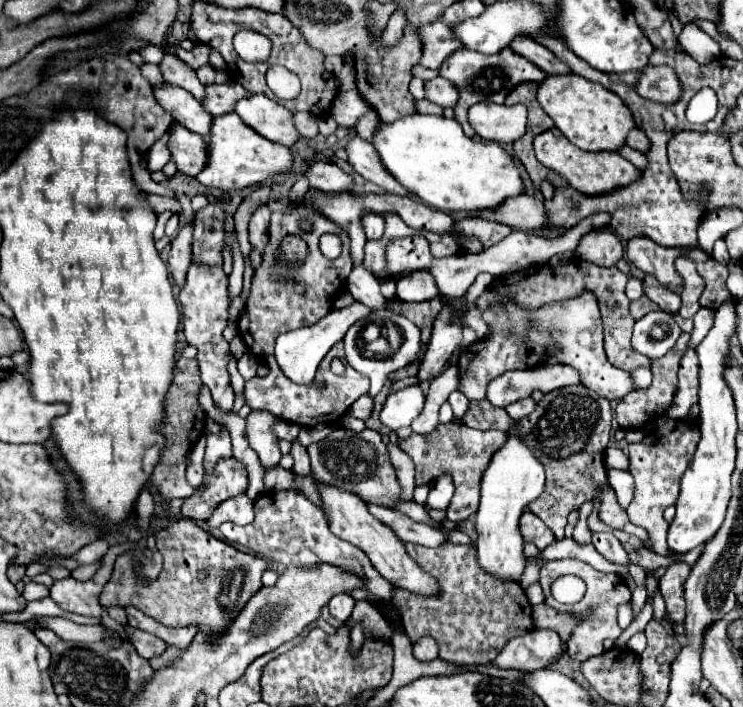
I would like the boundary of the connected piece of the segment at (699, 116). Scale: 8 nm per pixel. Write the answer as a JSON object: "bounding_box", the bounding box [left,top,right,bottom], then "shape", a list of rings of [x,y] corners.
{"bounding_box":[686,87,717,125],"shape":[[[705,87],[701,89],[689,103],[686,109],[686,118],[693,125],[705,125],[707,121],[711,121],[717,113],[717,95],[713,89]]]}

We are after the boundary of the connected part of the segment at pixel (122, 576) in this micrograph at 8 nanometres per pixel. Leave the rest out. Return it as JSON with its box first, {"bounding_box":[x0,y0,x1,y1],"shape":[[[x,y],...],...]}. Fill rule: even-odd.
{"bounding_box":[99,519,269,635],"shape":[[[181,519],[165,529],[159,529],[155,539],[157,549],[165,559],[159,577],[149,583],[141,581],[134,571],[139,558],[128,552],[119,555],[111,581],[99,595],[101,607],[133,605],[167,627],[185,627],[197,623],[199,631],[217,635],[235,619],[235,615],[245,607],[247,599],[251,599],[251,595],[263,587],[261,575],[269,567],[265,559],[243,553],[233,545],[219,541],[191,519]],[[199,573],[207,573],[207,579],[199,581]]]}

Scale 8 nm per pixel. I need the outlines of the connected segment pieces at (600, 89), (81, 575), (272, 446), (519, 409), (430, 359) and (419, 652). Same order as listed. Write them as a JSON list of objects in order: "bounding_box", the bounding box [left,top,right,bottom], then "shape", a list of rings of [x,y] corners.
[{"bounding_box":[539,73,637,151],"shape":[[[575,73],[547,77],[539,85],[539,105],[553,119],[555,127],[583,151],[617,151],[625,145],[627,133],[637,127],[629,107],[603,85],[587,81]]]},{"bounding_box":[71,560,102,581],"shape":[[[102,560],[97,561],[97,563],[93,563],[91,565],[84,565],[79,567],[79,569],[73,571],[71,576],[79,581],[87,581],[91,579],[97,570],[102,565]]]},{"bounding_box":[247,411,281,471],"shape":[[[251,411],[247,417],[247,439],[251,449],[259,455],[261,465],[265,471],[273,469],[281,461],[281,451],[279,451],[279,441],[271,433],[271,425],[277,421],[275,415],[267,415],[265,411]]]},{"bounding_box":[505,399,535,421],"shape":[[[521,399],[521,401],[511,403],[511,405],[507,405],[507,407],[505,407],[505,411],[509,413],[509,417],[511,417],[511,419],[515,419],[515,421],[519,421],[519,419],[527,417],[533,409],[535,409],[535,401],[533,401],[533,399]]]},{"bounding_box":[417,307,461,381],"shape":[[[445,307],[433,325],[433,335],[431,335],[431,341],[429,341],[429,347],[417,377],[421,381],[437,377],[441,369],[445,367],[447,359],[451,357],[451,353],[459,345],[461,345],[461,327],[451,323],[451,309]]]},{"bounding_box":[413,639,439,661],"shape":[[[421,639],[421,643],[413,645],[413,655],[419,661],[433,661],[437,659],[437,653],[439,653],[439,647],[435,647],[433,639]]]}]

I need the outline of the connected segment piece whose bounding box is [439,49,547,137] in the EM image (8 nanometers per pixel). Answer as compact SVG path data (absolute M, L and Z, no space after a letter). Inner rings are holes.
M469 49L457 51L455 55L451 55L451 59L447 59L447 63L443 63L443 67L439 69L439 75L449 79L451 83L455 83L455 87L459 87L459 103L455 105L455 119L459 121L459 125L463 127L467 137L473 137L473 129L467 121L467 109L479 101L495 101L495 103L503 103L505 97L521 83L525 81L533 81L533 83L541 83L547 73L541 71L537 65L533 65L531 61L527 61L523 55L507 49L507 51L499 51L499 55L483 55L483 53L475 53Z

